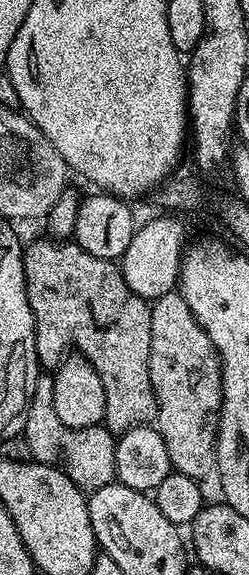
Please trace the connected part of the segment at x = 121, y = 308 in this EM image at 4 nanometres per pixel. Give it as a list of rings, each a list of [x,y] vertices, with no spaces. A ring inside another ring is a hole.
[[[54,238],[46,239],[47,240],[35,240],[31,245],[28,243],[23,254],[23,273],[25,274],[25,282],[27,283],[29,306],[33,310],[37,356],[40,356],[45,363],[51,364],[50,366],[58,366],[59,363],[63,361],[64,356],[72,351],[71,344],[75,344],[74,351],[78,353],[78,355],[85,357],[93,366],[93,370],[97,370],[97,374],[105,386],[105,414],[103,418],[108,431],[112,434],[122,434],[133,430],[137,426],[154,425],[159,419],[159,411],[157,410],[157,398],[153,390],[153,382],[149,378],[149,342],[151,341],[149,318],[151,317],[151,304],[143,300],[137,294],[133,294],[133,290],[129,290],[129,286],[123,277],[122,267],[120,267],[116,261],[93,258],[93,254],[89,254],[80,244],[74,242]]]

